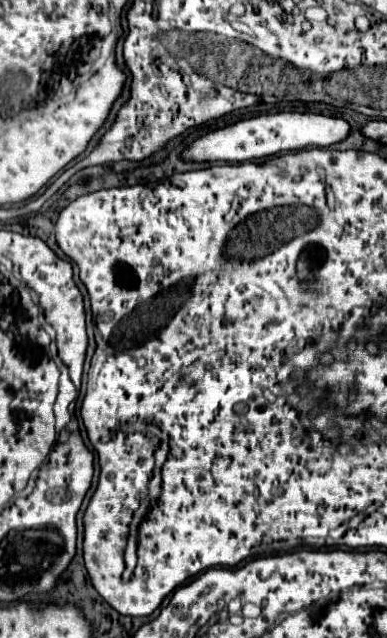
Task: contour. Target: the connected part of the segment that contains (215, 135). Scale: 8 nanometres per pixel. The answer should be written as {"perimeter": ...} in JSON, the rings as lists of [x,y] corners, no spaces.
{"perimeter":[[[274,113],[274,115],[260,115],[252,119],[238,121],[234,125],[228,125],[224,129],[212,131],[200,139],[196,139],[190,149],[184,153],[184,159],[200,161],[200,163],[216,163],[216,161],[228,161],[228,163],[244,163],[250,159],[260,157],[272,157],[276,153],[286,151],[298,151],[306,147],[328,147],[332,143],[338,143],[346,139],[350,131],[350,125],[344,119],[338,117],[326,117],[316,113]]]}

